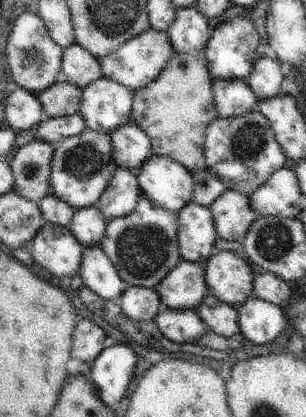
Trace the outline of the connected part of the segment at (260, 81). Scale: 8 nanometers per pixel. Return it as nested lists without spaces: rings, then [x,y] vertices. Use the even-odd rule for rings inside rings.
[[[259,54],[254,61],[252,71],[246,79],[259,101],[272,99],[281,93],[280,83],[285,75],[282,74],[280,67],[278,59],[272,59],[265,54]]]

